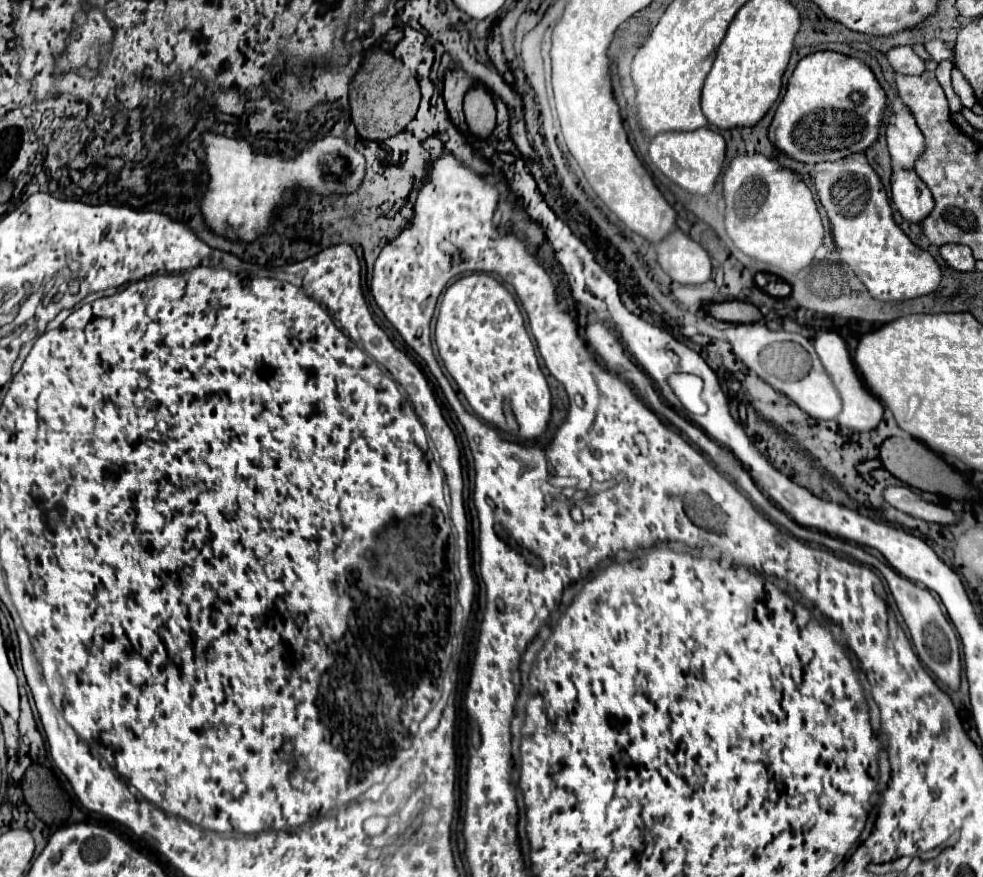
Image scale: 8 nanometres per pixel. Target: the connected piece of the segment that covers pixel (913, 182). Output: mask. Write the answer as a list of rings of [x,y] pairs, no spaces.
[[[913,170],[893,172],[891,190],[893,202],[905,220],[921,224],[933,212],[933,196]]]

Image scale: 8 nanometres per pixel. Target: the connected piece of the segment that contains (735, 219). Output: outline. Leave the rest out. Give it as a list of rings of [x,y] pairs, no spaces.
[[[763,154],[737,156],[731,160],[723,174],[723,198],[725,198],[725,228],[733,244],[747,256],[783,268],[785,272],[799,272],[811,264],[815,250],[823,244],[823,222],[805,182],[789,168],[781,168],[775,160]]]

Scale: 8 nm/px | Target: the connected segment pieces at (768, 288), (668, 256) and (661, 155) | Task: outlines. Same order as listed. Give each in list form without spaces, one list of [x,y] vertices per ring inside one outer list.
[[[759,272],[759,274],[755,276],[755,284],[757,284],[763,292],[767,292],[767,294],[771,294],[771,296],[779,296],[779,298],[789,296],[789,292],[791,292],[791,286],[789,286],[785,280],[781,280],[781,278],[775,276],[775,274],[767,274],[767,272]]]
[[[681,230],[671,232],[657,246],[657,260],[663,272],[679,284],[705,284],[713,274],[709,254],[701,244],[685,236]]]
[[[699,128],[695,132],[665,132],[657,134],[649,144],[649,156],[653,164],[685,192],[705,196],[715,188],[715,182],[725,162],[725,140],[719,132]]]

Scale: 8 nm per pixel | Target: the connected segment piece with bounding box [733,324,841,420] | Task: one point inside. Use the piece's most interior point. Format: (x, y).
(787, 362)

